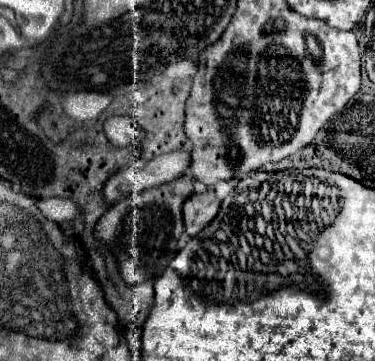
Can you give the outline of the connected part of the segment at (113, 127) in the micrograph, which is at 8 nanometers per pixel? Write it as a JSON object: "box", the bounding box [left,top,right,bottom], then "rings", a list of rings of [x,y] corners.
{"box":[103,117,143,147],"rings":[[[109,117],[103,125],[107,139],[115,147],[127,147],[135,143],[135,139],[143,139],[143,129],[139,129],[133,117]]]}

